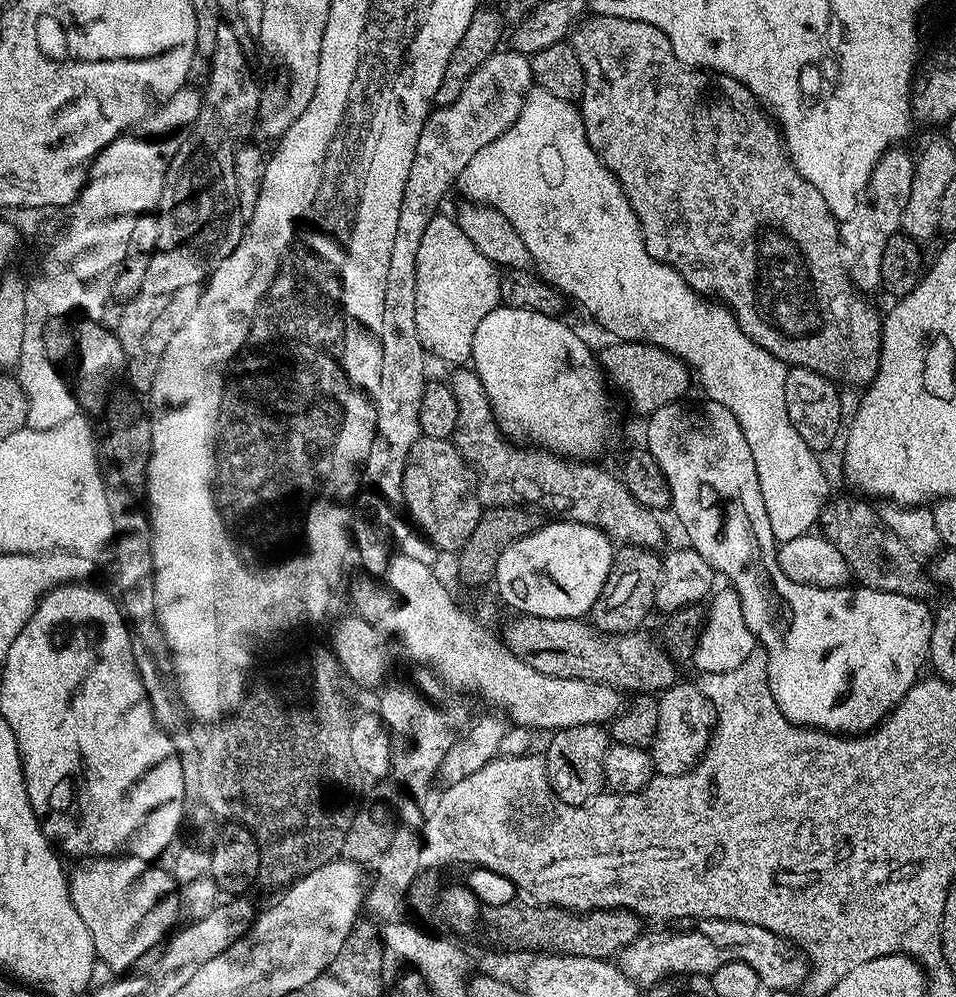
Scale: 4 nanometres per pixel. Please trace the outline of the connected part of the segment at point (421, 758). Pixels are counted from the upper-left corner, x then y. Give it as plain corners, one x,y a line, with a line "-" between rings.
396,684
388,688
380,696
379,719
385,728
388,729
390,737
390,760
393,760
392,772
404,783
405,790
411,798
404,799
397,803
397,825
393,841
384,851
384,854
373,863
372,870
375,870
374,882
370,884
369,890
365,893
365,911
370,912
375,921
379,923
399,923
406,910
411,895
413,884
419,879
422,872
421,846
423,844
423,828
426,814
417,800
424,799
432,788
433,782
437,779
442,760
446,757
444,751
444,736
440,736
440,716
436,716
437,705
426,702
425,697
408,684

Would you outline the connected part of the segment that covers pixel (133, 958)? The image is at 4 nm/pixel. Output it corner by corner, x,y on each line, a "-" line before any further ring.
98,856
84,858
76,869
67,873
68,893
74,910
78,910
78,918
86,922
86,930
90,930
90,938
94,938
94,950
97,960
106,962
116,974
124,974
135,969
140,959
159,942
169,935
168,927
178,912
178,904
168,895
177,891
173,873
166,867
150,866
149,861
139,860
136,856

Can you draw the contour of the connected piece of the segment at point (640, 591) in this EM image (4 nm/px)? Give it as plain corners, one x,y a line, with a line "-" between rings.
625,544
617,547
612,554
610,574
602,586
602,594
594,602
589,612
590,623
600,632
634,632
641,627
640,624
651,612
654,612
656,603
656,588
660,584
662,560
651,548
641,548
638,544

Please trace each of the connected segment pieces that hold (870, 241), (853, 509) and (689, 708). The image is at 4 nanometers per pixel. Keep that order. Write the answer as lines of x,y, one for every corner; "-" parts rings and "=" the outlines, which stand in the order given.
892,146
882,154
874,166
858,202
852,205
850,218
839,221
840,243
850,257
850,275
852,287
864,294
872,294
875,288
881,287
882,250
886,242
901,231
900,223
906,204
910,198
910,188
916,173
916,160
904,146
=
829,499
820,513
818,528
823,537
845,556
855,579
860,579
859,583
863,587
917,598
927,597
927,592
934,588
934,582
929,575
924,574
920,580
921,561
880,523
875,507
859,504
856,500
=
677,682
665,688
658,703
658,730
650,745
652,766
661,776
677,776
688,772
704,758
716,726
716,710
695,683

